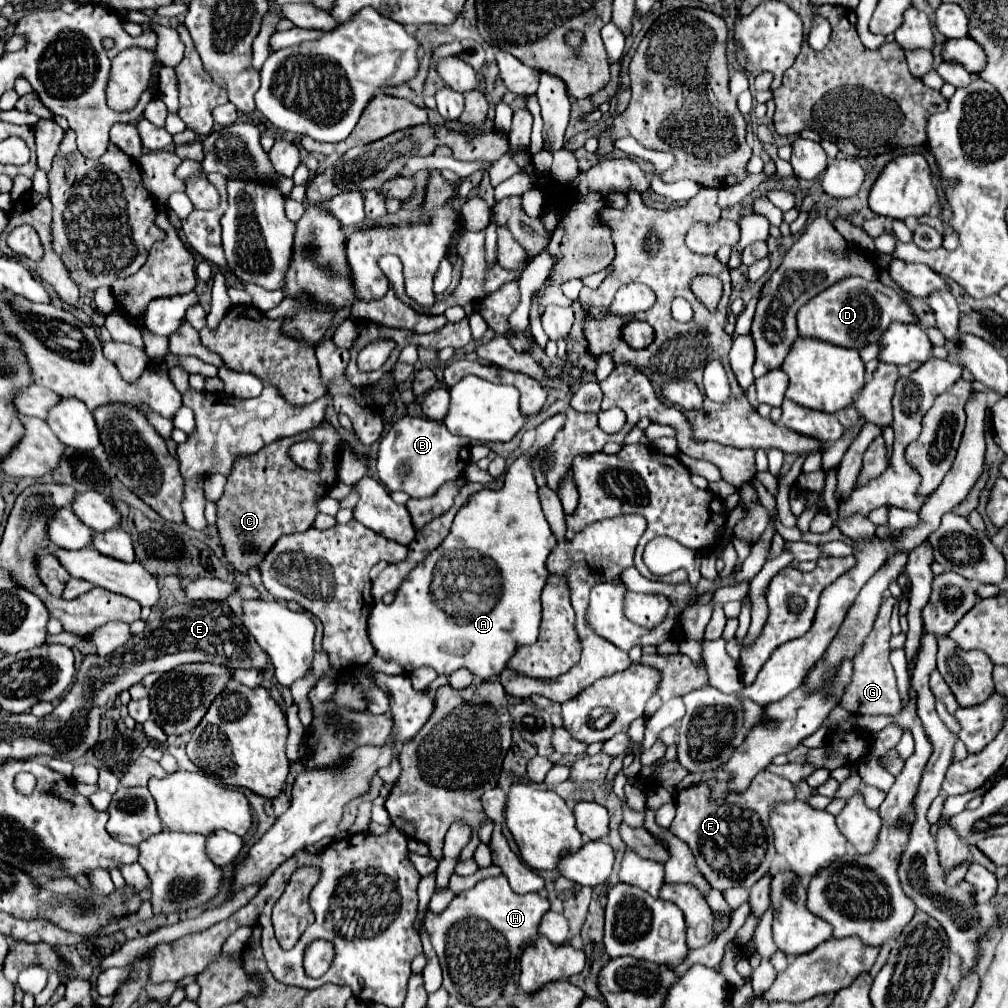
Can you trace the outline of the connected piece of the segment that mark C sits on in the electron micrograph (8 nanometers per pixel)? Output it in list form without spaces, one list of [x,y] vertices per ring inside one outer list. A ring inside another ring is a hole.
[[[322,421],[320,427],[278,439],[276,443],[262,447],[256,455],[248,455],[248,459],[236,459],[224,493],[216,501],[216,529],[224,555],[236,571],[246,575],[248,569],[258,569],[258,563],[264,561],[266,551],[274,547],[280,535],[298,533],[312,527],[318,514],[316,503],[326,497],[338,479],[338,463],[342,453],[340,441],[338,429],[328,421]],[[309,439],[320,443],[320,471],[304,471],[302,467],[296,467],[288,455],[288,447],[292,443]]]

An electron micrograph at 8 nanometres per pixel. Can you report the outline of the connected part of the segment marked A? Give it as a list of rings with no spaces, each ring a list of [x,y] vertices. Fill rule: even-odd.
[[[556,413],[546,419],[542,425],[536,427],[536,441],[534,445],[524,451],[506,471],[504,487],[500,491],[482,489],[480,493],[472,495],[468,505],[464,505],[458,515],[454,517],[452,529],[444,543],[432,551],[400,585],[396,599],[392,605],[376,603],[370,619],[368,619],[368,633],[370,641],[376,649],[374,659],[368,663],[372,671],[382,671],[388,675],[402,675],[410,673],[416,667],[432,667],[436,673],[450,675],[456,669],[468,669],[472,675],[480,679],[490,679],[500,675],[514,655],[516,647],[536,643],[538,639],[538,625],[542,617],[540,607],[540,593],[548,579],[546,559],[550,551],[556,547],[556,539],[552,529],[542,513],[538,501],[538,487],[534,483],[532,467],[528,457],[538,455],[544,447],[548,447],[554,435],[564,427],[566,415]]]

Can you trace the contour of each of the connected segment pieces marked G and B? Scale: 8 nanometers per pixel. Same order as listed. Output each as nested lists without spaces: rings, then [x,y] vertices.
[[[886,597],[880,605],[880,613],[876,617],[874,629],[868,635],[862,651],[854,659],[854,673],[852,673],[852,683],[844,689],[840,705],[848,709],[852,715],[898,715],[902,709],[902,699],[896,687],[896,675],[892,669],[892,663],[888,661],[890,655],[890,613],[892,613],[894,597]]]
[[[410,417],[394,421],[388,433],[380,441],[376,471],[378,479],[388,491],[404,491],[414,499],[430,497],[436,489],[448,481],[456,479],[464,473],[470,461],[470,439],[452,435],[444,423],[426,419],[426,417]]]

